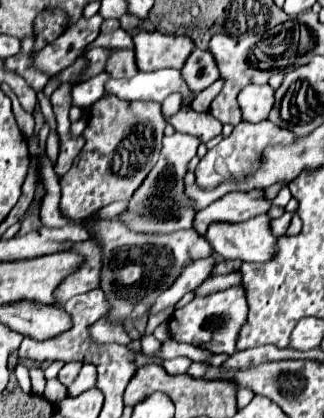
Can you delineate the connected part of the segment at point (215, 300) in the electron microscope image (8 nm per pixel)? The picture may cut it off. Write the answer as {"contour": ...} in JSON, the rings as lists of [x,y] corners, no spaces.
{"contour":[[[243,285],[229,287],[225,291],[217,291],[213,295],[197,295],[191,303],[181,309],[175,309],[169,319],[171,339],[177,343],[191,343],[205,347],[213,353],[235,353],[235,339],[239,339],[239,331],[247,321],[247,291]]]}

